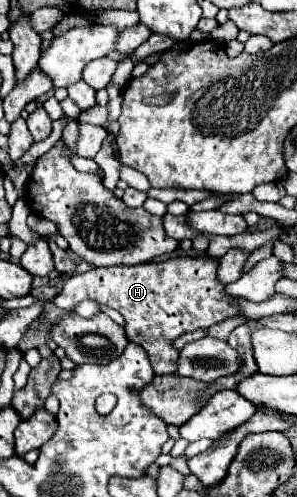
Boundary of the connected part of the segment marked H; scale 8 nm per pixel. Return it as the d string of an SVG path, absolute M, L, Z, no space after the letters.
M210 255L202 257L174 257L166 261L150 261L150 263L140 263L140 265L114 265L114 267L94 267L86 273L72 275L62 291L52 299L52 303L64 311L72 311L80 301L92 299L96 303L110 305L124 317L124 329L126 337L132 343L138 343L146 349L152 369L156 375L166 375L166 373L176 373L176 363L178 363L178 349L174 347L174 339L186 331L194 329L208 329L224 319L230 319L238 315L238 307L234 305L232 295L224 291L224 285L218 281L218 259Z

